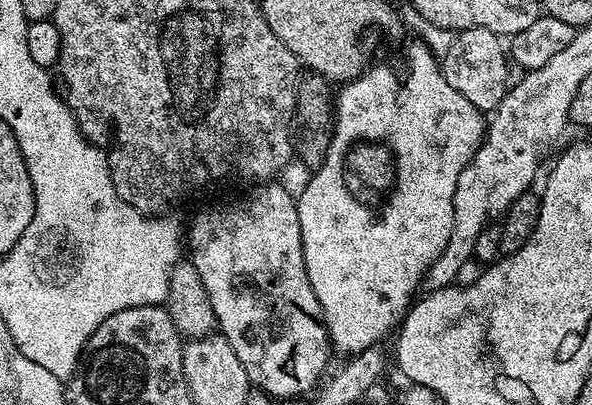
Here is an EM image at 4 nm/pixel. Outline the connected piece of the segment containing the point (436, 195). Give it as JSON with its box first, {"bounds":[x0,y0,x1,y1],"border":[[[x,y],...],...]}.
{"bounds":[297,42,485,356],"border":[[[415,42],[407,50],[407,75],[399,79],[387,66],[375,66],[363,71],[352,82],[344,82],[334,95],[334,134],[328,146],[328,154],[324,156],[321,169],[312,173],[309,188],[301,192],[297,199],[299,219],[301,220],[301,244],[305,272],[309,276],[309,284],[313,284],[313,292],[321,304],[322,323],[331,336],[331,345],[344,356],[354,356],[370,346],[378,346],[387,333],[396,329],[405,311],[412,305],[416,297],[415,289],[426,279],[427,270],[441,256],[454,226],[454,196],[457,192],[457,180],[461,180],[461,172],[473,160],[477,148],[483,143],[485,133],[484,111],[473,108],[461,92],[456,92],[449,80],[445,80],[440,59],[423,42]]]}

